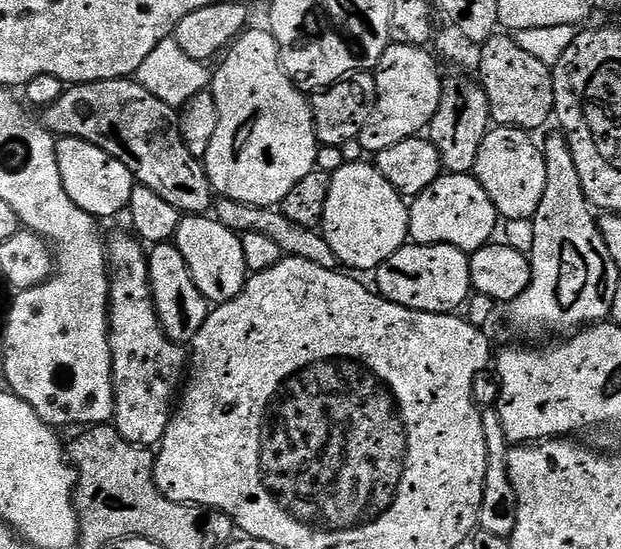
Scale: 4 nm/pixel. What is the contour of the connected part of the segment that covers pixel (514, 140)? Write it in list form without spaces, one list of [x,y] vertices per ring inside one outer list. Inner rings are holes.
[[[494,126],[480,142],[472,175],[484,188],[484,194],[492,200],[492,206],[498,211],[503,221],[529,220],[544,198],[546,181],[546,163],[542,149],[530,141],[531,133],[521,128]]]

